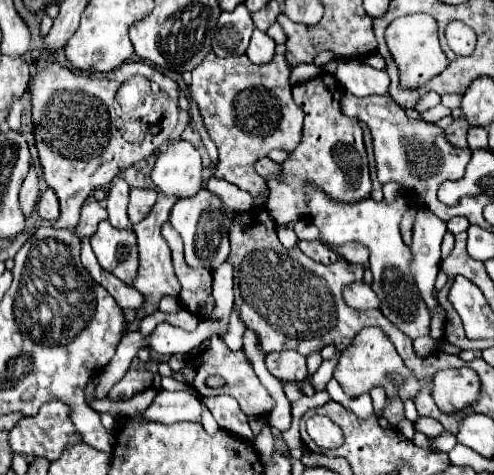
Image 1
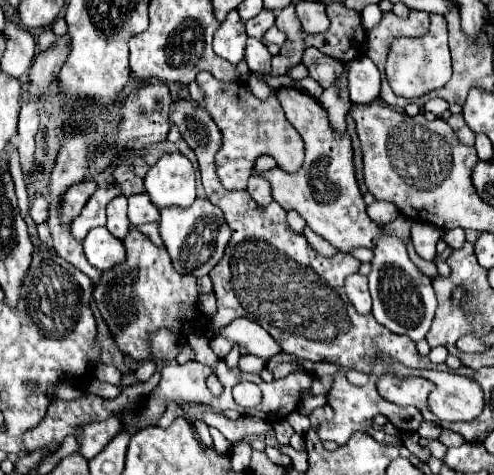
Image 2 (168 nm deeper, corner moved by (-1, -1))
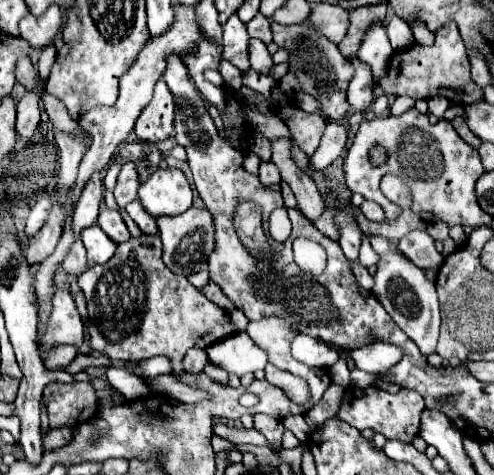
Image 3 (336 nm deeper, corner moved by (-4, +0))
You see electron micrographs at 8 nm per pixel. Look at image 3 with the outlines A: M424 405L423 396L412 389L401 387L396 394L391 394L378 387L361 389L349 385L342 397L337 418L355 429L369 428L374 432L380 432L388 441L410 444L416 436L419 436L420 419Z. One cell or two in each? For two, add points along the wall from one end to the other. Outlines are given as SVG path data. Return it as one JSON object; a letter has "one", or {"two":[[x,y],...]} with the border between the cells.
{"A":"one"}

